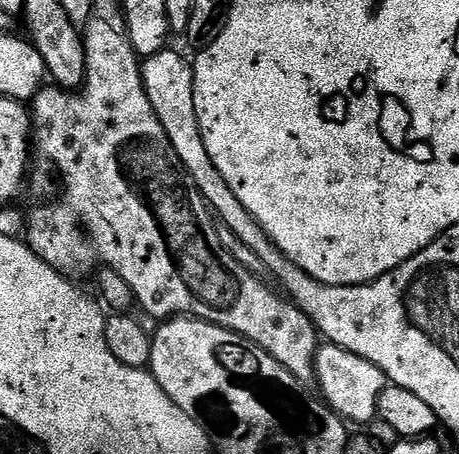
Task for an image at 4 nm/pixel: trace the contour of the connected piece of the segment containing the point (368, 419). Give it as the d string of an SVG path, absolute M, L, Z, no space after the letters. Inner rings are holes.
M328 342L322 343L315 358L315 384L321 387L320 395L325 403L350 425L368 426L378 419L379 398L387 386L387 381L383 370L379 370L375 362L367 362L367 358L351 354L351 350L343 350Z

